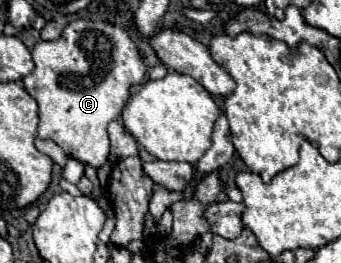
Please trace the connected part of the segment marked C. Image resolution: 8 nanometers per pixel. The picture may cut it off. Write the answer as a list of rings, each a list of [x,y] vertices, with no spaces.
[[[72,21],[56,41],[38,41],[32,49],[32,59],[36,63],[34,71],[22,79],[26,91],[38,103],[38,137],[50,139],[64,149],[64,153],[80,163],[92,167],[102,167],[108,161],[110,139],[106,127],[112,119],[118,119],[128,97],[130,87],[142,83],[146,77],[146,65],[140,57],[136,43],[130,39],[128,31],[106,21]]]

